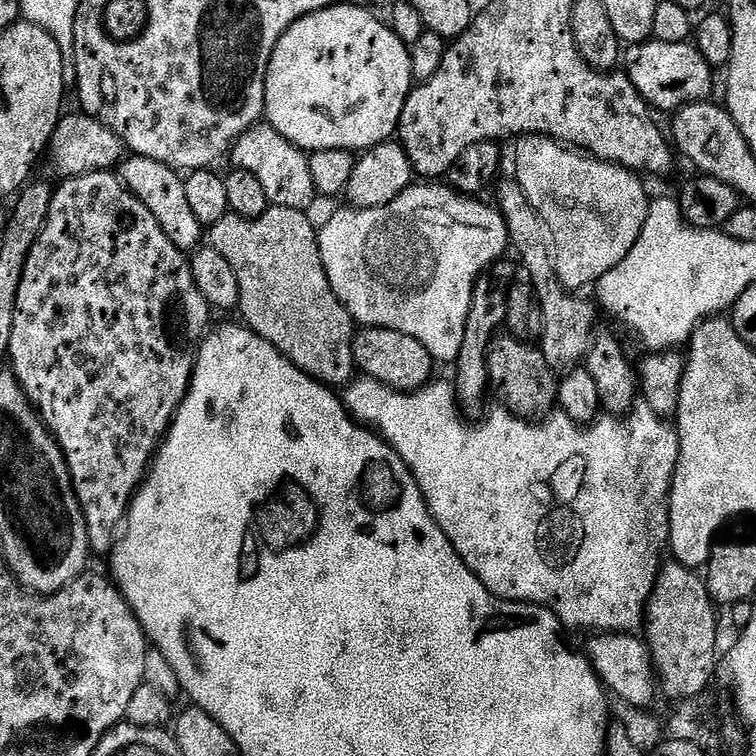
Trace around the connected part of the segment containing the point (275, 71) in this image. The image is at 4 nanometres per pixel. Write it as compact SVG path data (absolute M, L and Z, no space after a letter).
M338 2L332 8L323 8L314 14L302 17L282 34L282 38L274 46L272 57L268 60L268 70L264 74L264 116L267 123L271 124L274 130L278 130L278 134L282 134L282 138L286 138L289 144L308 154L322 150L342 150L360 154L369 148L375 148L378 144L391 141L397 135L404 103L408 100L414 87L412 54L409 45L399 40L381 17L380 20L374 13L367 12L366 9L359 8L356 4Z

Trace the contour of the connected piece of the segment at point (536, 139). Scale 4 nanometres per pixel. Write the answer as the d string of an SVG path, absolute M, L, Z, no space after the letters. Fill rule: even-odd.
M529 134L519 137L516 144L516 173L514 179L526 198L532 204L532 211L544 219L546 227L552 231L552 256L550 264L559 283L568 290L580 290L587 284L595 285L614 266L630 254L634 242L648 217L650 195L644 189L639 175L621 168L619 164L609 164L576 150L569 150L563 143L547 136Z

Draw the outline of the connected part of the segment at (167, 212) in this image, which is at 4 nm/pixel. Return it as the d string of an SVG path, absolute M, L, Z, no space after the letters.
M132 154L119 165L118 175L121 184L144 203L150 214L154 214L170 242L174 242L174 246L178 246L181 252L191 253L201 243L202 225L190 210L189 199L186 198L185 177L177 169L162 162L154 162L154 158Z

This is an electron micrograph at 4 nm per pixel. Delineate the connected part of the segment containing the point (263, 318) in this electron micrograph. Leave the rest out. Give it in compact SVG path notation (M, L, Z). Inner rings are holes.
M275 206L269 207L257 220L244 220L241 216L227 214L211 225L210 244L218 250L218 254L222 254L222 258L226 258L226 262L230 262L234 270L240 291L238 312L244 315L243 323L273 344L307 376L325 386L337 386L346 383L356 368L356 360L352 356L354 321L330 286L322 266L317 229L312 229L306 217L304 212Z

